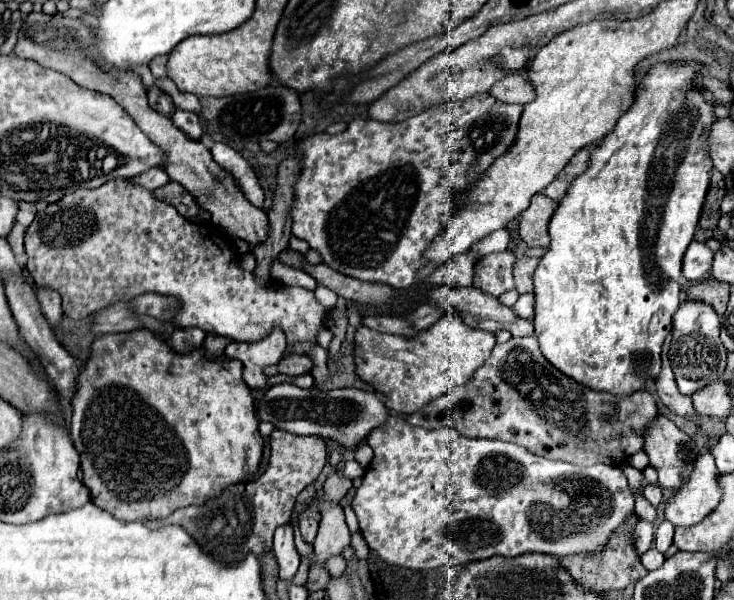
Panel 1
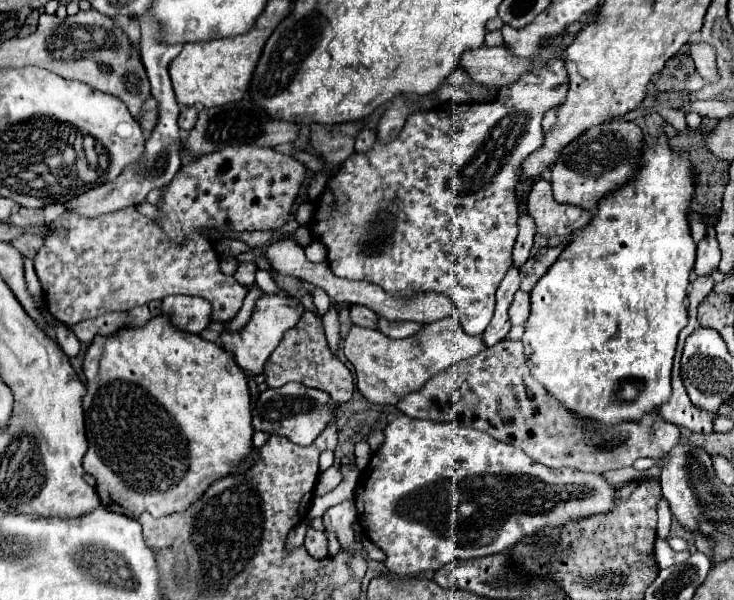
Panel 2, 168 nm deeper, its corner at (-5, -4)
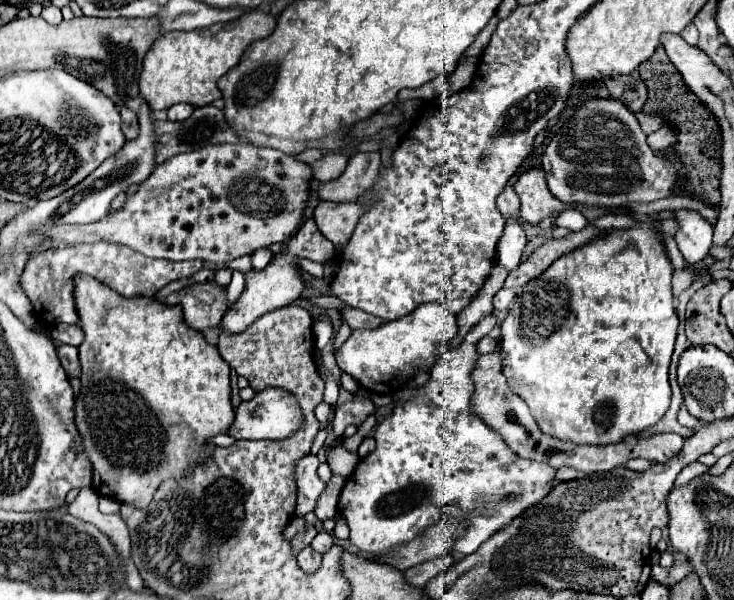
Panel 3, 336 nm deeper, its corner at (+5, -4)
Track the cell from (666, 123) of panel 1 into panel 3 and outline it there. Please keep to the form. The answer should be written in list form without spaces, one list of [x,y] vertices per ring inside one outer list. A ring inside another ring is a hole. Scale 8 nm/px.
[[[654,220],[638,222],[638,226],[632,230],[616,230],[614,234],[608,234],[608,238],[606,236],[596,238],[590,246],[582,246],[560,256],[542,274],[540,280],[532,280],[528,282],[528,286],[522,288],[506,320],[500,324],[500,348],[502,348],[500,356],[502,356],[504,376],[508,380],[508,386],[512,386],[512,392],[518,394],[528,404],[536,424],[540,426],[544,434],[550,434],[566,442],[576,442],[576,444],[596,444],[596,446],[618,444],[626,436],[636,436],[648,430],[650,426],[654,426],[668,410],[670,398],[672,398],[672,388],[668,382],[668,368],[670,368],[670,358],[672,358],[674,342],[678,334],[678,314],[672,304],[672,286],[670,286],[672,264],[664,252],[664,246],[656,238],[658,230],[652,226],[652,222]]]

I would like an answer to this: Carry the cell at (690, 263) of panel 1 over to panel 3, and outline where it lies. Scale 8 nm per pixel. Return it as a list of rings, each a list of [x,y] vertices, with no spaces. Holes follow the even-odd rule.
[[[674,210],[674,220],[678,222],[678,232],[674,236],[678,250],[688,264],[700,262],[712,246],[712,226],[696,210]]]

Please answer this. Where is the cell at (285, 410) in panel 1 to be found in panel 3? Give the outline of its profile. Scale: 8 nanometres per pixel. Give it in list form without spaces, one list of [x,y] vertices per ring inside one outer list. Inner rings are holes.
[[[266,388],[258,392],[252,400],[240,402],[240,406],[234,410],[234,422],[226,434],[234,436],[236,440],[242,440],[242,438],[244,440],[260,440],[260,438],[280,440],[294,434],[300,426],[302,426],[302,412],[298,402],[280,388]]]

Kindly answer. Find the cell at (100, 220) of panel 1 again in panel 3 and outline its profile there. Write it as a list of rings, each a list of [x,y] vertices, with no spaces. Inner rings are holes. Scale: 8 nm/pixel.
[[[96,242],[96,244],[80,244],[80,246],[60,246],[60,248],[50,248],[42,254],[34,254],[22,274],[22,288],[26,296],[30,298],[34,312],[42,316],[50,324],[78,324],[78,314],[74,308],[74,274],[84,272],[118,294],[132,298],[132,296],[154,296],[160,288],[166,284],[192,276],[194,272],[202,270],[200,260],[186,260],[186,262],[170,262],[170,260],[156,260],[148,258],[140,252],[130,250],[128,246],[120,244],[108,244],[108,242]]]

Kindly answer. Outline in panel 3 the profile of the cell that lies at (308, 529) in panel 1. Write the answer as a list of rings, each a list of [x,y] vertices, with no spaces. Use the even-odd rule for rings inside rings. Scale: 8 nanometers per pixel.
[[[304,548],[298,556],[296,556],[298,564],[302,566],[304,572],[316,572],[320,568],[320,562],[322,562],[322,556],[318,552],[314,552],[312,548]]]

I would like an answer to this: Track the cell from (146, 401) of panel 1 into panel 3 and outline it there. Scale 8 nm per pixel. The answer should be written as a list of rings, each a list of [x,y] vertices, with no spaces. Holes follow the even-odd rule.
[[[76,274],[74,278],[74,298],[76,298],[76,310],[80,316],[80,328],[84,330],[84,342],[80,344],[80,364],[82,364],[82,394],[76,398],[76,426],[84,438],[84,448],[88,452],[88,458],[94,468],[94,480],[92,486],[98,494],[116,498],[118,502],[132,502],[138,508],[148,508],[152,502],[154,492],[166,478],[182,478],[186,474],[186,468],[194,468],[198,464],[198,452],[204,446],[204,442],[210,436],[226,434],[228,426],[234,420],[234,410],[230,404],[230,366],[224,362],[224,358],[218,354],[214,346],[210,346],[202,332],[188,330],[184,326],[184,316],[180,314],[180,304],[166,306],[158,302],[156,298],[120,298],[112,288],[104,286],[102,282],[96,282],[96,278],[88,278],[88,274]]]

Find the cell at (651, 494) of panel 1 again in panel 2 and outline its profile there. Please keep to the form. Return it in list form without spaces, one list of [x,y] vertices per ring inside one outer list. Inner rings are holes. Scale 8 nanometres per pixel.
[[[662,498],[658,502],[658,538],[666,540],[668,532],[670,532],[670,524],[672,524],[672,514],[670,514],[670,504]]]

